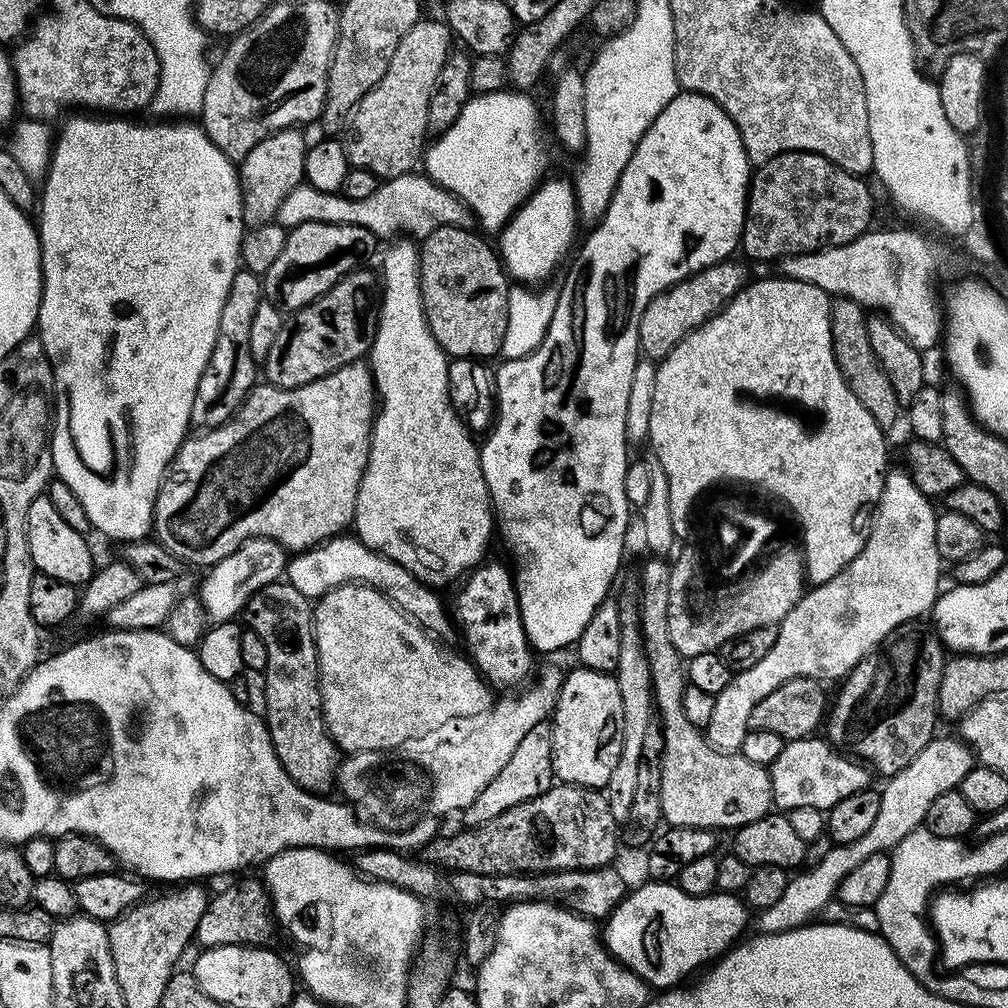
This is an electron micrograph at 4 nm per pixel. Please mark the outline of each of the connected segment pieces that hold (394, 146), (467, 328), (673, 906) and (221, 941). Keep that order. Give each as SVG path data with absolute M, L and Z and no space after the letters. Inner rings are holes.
M421 18L402 34L402 42L398 42L398 50L394 50L394 58L390 58L382 82L361 98L352 114L346 139L351 167L370 170L385 181L405 176L421 163L426 151L424 136L429 135L426 110L430 110L430 94L434 94L438 74L453 48L452 31L440 18Z
M442 226L423 237L418 248L420 297L426 322L438 346L452 358L495 357L502 338L506 338L510 280L497 249L483 238L472 228Z
M675 882L647 883L641 888L633 887L608 913L606 923L603 925L605 928L602 928L602 939L609 955L619 960L634 974L641 976L653 989L671 990L681 982L687 981L684 979L695 968L703 969L729 951L745 935L744 927L747 924L749 927L750 909L739 895L717 890L711 892L709 896L695 896L686 894L686 890L682 890Z
M259 879L240 880L209 899L202 918L198 918L194 940L197 945L200 943L201 949L235 944L264 946L275 932L278 932L278 925L272 914L272 900L267 888Z

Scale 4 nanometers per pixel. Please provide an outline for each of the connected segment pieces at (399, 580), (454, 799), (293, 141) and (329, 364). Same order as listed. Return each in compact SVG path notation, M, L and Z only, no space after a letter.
M352 534L336 535L314 548L309 548L308 551L295 553L288 562L286 580L290 587L309 598L325 596L329 590L343 584L357 582L368 584L372 588L377 588L409 620L415 620L425 632L433 637L444 641L458 636L458 628L450 615L449 605L445 601L444 604L440 601L441 593L437 589L414 578L414 574L410 574L410 570L398 566L398 562L386 558L380 552L370 550Z
M548 668L540 677L535 677L533 688L525 687L516 696L508 694L505 700L497 699L487 712L478 716L450 718L434 730L430 730L417 740L408 740L395 749L395 756L405 765L413 764L421 768L432 779L432 808L436 814L463 810L494 782L498 770L506 766L510 754L522 742L522 738L533 726L545 723L556 708L556 699L564 684L565 673L556 668Z
M299 127L283 128L280 132L270 134L246 158L239 161L240 197L242 214L248 228L257 228L263 224L273 223L278 206L286 202L286 194L294 190L304 180L304 159L308 153L308 144Z
M368 270L344 276L329 292L285 319L274 346L270 346L270 354L262 361L262 376L267 383L275 388L297 388L342 366L357 363L363 357L360 355L369 351L372 337L376 335L378 316L374 311L374 297L378 280L373 273L372 277L364 271Z

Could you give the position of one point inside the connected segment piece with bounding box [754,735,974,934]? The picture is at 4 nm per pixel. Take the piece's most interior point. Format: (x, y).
(938, 768)

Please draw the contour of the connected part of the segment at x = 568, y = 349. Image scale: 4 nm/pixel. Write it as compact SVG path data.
M683 90L677 91L676 97L670 102L666 102L664 109L659 112L654 118L654 122L650 122L650 126L646 130L646 134L642 134L642 138L638 142L638 146L634 150L634 154L630 154L630 162L626 162L626 170L622 170L622 174L618 178L618 186L614 190L614 194L610 198L610 206L604 215L600 217L596 228L588 237L583 240L579 245L578 251L575 253L576 261L572 264L572 269L568 272L568 277L564 280L564 285L559 285L558 295L556 298L556 305L554 306L554 318L550 318L550 326L546 330L546 334L542 338L542 342L537 348L534 349L529 356L523 356L517 360L504 360L501 363L500 369L495 369L494 383L496 386L496 415L494 423L490 431L483 437L482 443L479 445L480 450L480 465L482 466L482 474L486 478L486 486L488 493L492 499L492 511L494 513L494 524L500 532L504 535L504 540L508 543L508 548L512 551L512 556L516 559L517 568L514 568L514 579L516 581L516 593L518 594L518 606L522 614L522 626L528 635L528 643L532 645L537 653L540 652L556 652L559 648L571 649L575 645L576 640L582 634L582 630L586 630L586 622L590 622L590 618L594 618L594 610L598 610L598 606L603 600L609 599L612 588L612 579L616 576L616 571L620 568L620 559L624 556L624 535L628 532L628 512L630 513L630 505L626 498L626 490L624 489L624 479L626 478L626 470L630 463L630 445L626 438L626 408L627 402L630 397L630 386L634 379L634 370L637 361L641 359L642 353L640 350L640 339L638 338L638 322L642 318L642 310L646 310L646 306L650 306L650 302L654 299L659 292L665 292L667 288L675 286L679 280L685 280L687 276L693 276L698 270L702 270L711 264L717 264L720 260L729 259L733 255L732 252L737 251L738 245L742 240L742 233L744 230L744 209L748 206L748 185L750 183L750 161L746 150L742 146L742 138L738 134L738 130L734 126L734 122L722 110L722 106L718 106L718 102L714 102L709 96L703 96L697 92L686 92Z

